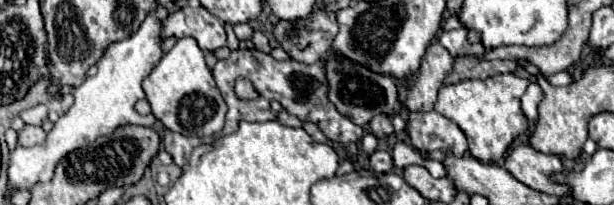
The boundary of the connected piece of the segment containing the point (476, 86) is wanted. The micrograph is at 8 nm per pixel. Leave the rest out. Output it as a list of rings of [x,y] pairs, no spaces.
[[[499,74],[487,80],[465,80],[461,84],[449,84],[439,90],[435,110],[453,120],[469,142],[469,152],[481,162],[499,162],[517,136],[529,128],[529,120],[521,110],[521,96],[525,94],[529,80],[515,74]]]

